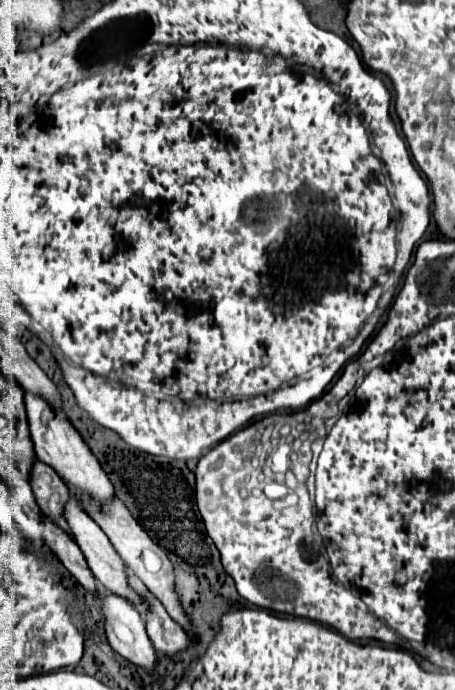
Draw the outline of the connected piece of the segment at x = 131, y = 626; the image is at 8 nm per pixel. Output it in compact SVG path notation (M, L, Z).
M108 591L102 597L102 609L112 649L142 667L146 673L154 673L158 667L158 655L146 635L146 625L140 613L126 599Z

